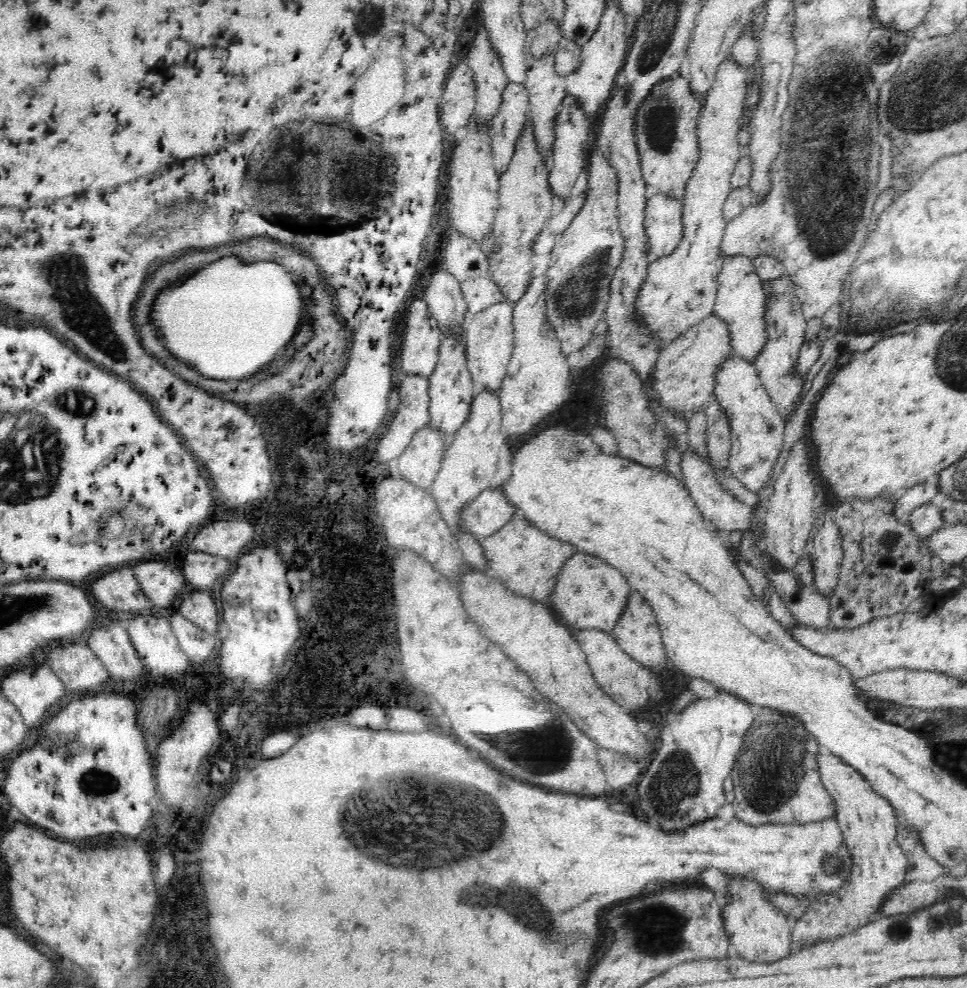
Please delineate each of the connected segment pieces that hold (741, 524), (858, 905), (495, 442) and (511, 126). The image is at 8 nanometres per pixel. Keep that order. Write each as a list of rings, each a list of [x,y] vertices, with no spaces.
[[[693,450],[685,451],[681,460],[681,472],[681,476],[678,477],[681,478],[682,484],[694,499],[698,510],[706,521],[714,524],[719,532],[725,535],[725,533],[734,532],[734,530],[740,533],[750,530],[750,526],[752,526],[752,506],[736,499],[734,494],[726,491],[720,485],[720,481],[716,479],[714,468],[707,461],[697,456]]]
[[[818,753],[817,762],[820,780],[826,791],[828,791],[828,794],[832,797],[834,805],[836,805],[835,818],[841,828],[841,833],[853,865],[849,879],[844,882],[838,891],[826,894],[817,893],[817,895],[812,897],[806,911],[794,922],[791,928],[791,942],[792,944],[802,944],[800,948],[804,948],[804,944],[812,946],[812,944],[818,944],[818,942],[830,940],[830,938],[838,938],[838,936],[850,934],[856,928],[876,920],[872,916],[882,909],[883,903],[887,900],[888,894],[892,893],[892,890],[906,883],[905,875],[909,868],[908,857],[900,849],[897,841],[896,825],[900,822],[900,818],[895,808],[873,790],[867,779],[863,777],[863,774],[852,769],[840,758],[834,756],[834,754]]]
[[[480,390],[474,394],[474,400],[470,404],[467,421],[458,428],[458,434],[449,438],[442,458],[440,472],[436,476],[436,482],[432,488],[432,496],[437,504],[442,518],[456,538],[457,546],[462,553],[462,560],[471,568],[491,573],[487,566],[484,549],[476,535],[470,531],[460,531],[460,510],[480,494],[484,492],[496,478],[498,472],[498,460],[500,460],[500,448],[506,444],[506,432],[502,426],[501,404],[496,393],[490,390]]]
[[[508,82],[502,94],[502,104],[490,123],[492,154],[495,170],[499,174],[508,170],[516,144],[524,130],[524,122],[529,118],[528,94],[524,84]]]

